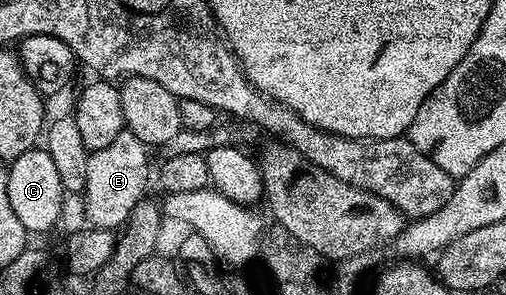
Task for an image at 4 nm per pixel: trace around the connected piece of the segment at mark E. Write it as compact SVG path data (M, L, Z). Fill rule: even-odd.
M126 129L117 137L117 141L113 141L113 145L105 145L105 149L90 152L81 202L92 228L122 228L126 224L146 192L143 190L147 187L147 154L147 144Z

